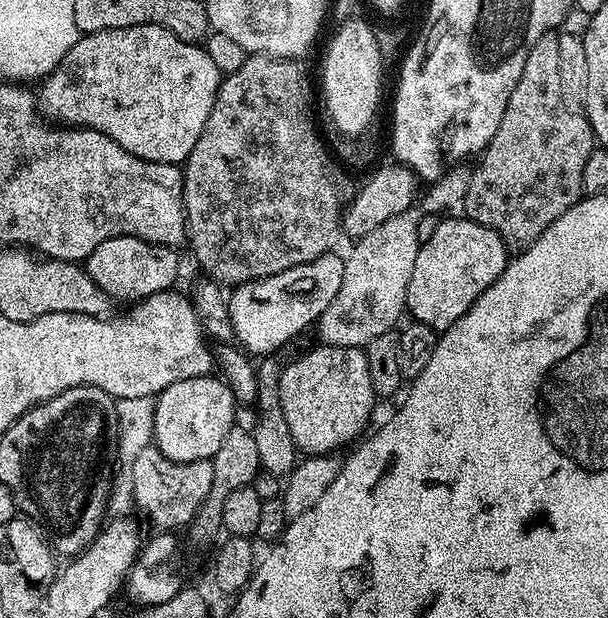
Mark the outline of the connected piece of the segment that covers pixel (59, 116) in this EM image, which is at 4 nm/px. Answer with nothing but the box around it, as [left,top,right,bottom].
[36,26,223,165]

